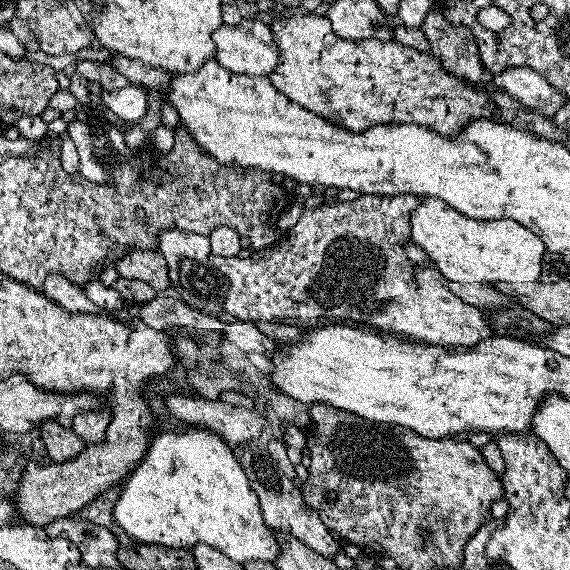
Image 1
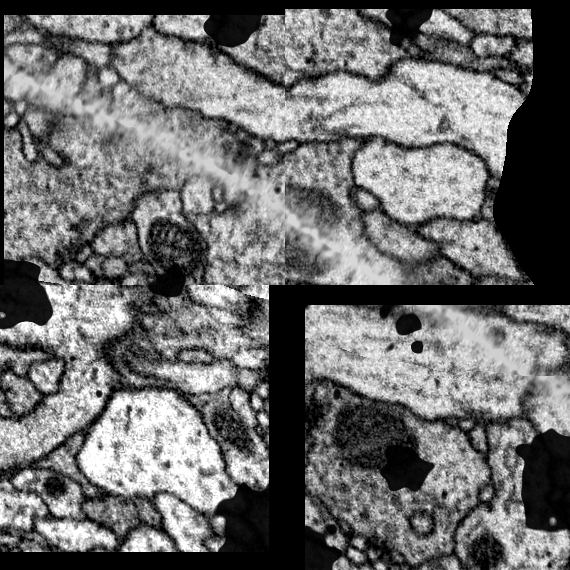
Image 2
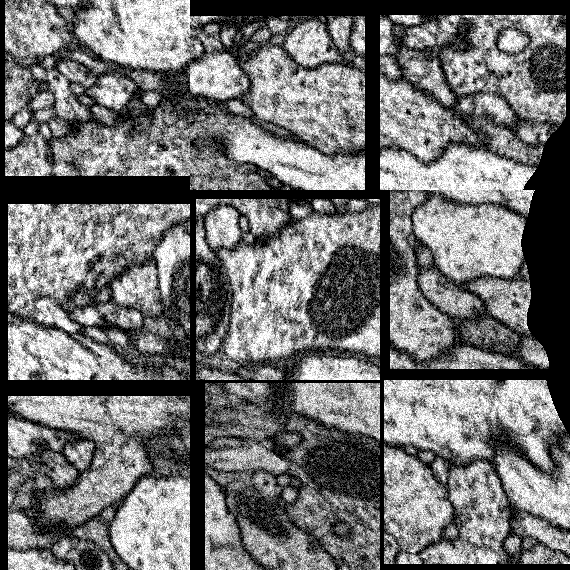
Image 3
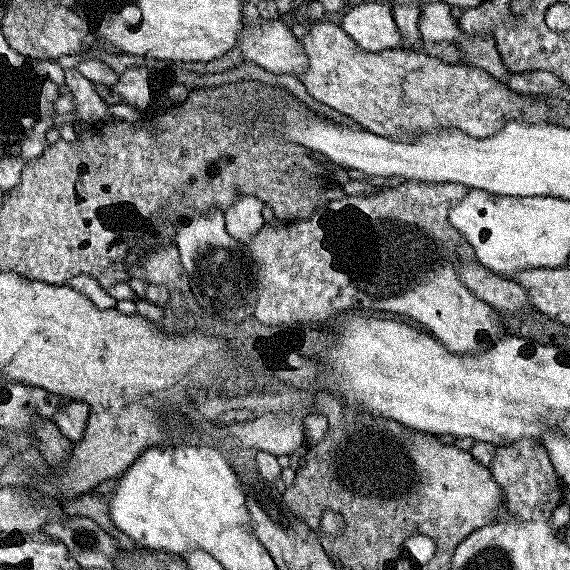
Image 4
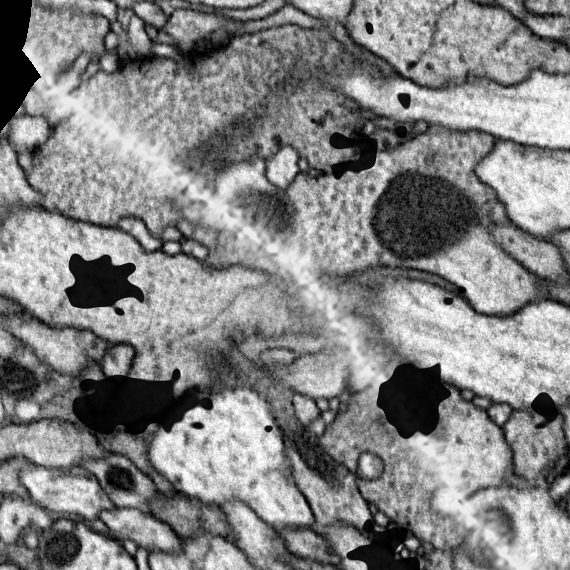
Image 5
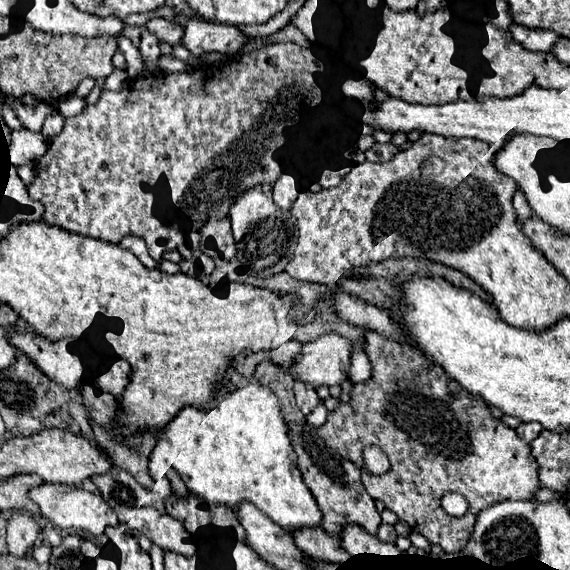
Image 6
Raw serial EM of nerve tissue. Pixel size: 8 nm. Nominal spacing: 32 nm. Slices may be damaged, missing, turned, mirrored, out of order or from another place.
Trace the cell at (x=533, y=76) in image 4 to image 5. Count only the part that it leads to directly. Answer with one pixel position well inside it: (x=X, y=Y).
(x=556, y=27)

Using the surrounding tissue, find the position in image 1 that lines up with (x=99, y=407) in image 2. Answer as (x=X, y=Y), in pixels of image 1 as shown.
(x=144, y=456)

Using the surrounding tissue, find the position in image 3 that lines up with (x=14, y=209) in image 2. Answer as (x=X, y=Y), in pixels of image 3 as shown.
(x=31, y=244)

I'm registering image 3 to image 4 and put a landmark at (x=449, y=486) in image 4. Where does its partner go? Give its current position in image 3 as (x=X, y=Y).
(x=411, y=494)

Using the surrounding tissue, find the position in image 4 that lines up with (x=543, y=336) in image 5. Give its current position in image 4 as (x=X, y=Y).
(x=518, y=372)

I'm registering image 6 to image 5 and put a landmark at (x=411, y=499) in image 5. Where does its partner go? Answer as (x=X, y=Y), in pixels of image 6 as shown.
(x=418, y=497)

